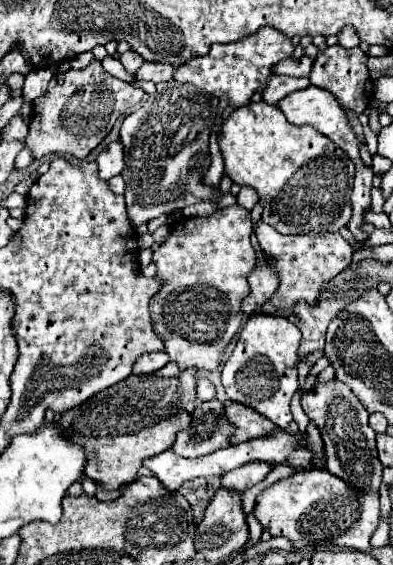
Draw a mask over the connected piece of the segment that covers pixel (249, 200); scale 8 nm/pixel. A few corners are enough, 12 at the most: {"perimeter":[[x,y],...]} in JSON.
{"perimeter":[[241,187],[237,203],[251,211],[259,195],[251,187]]}

